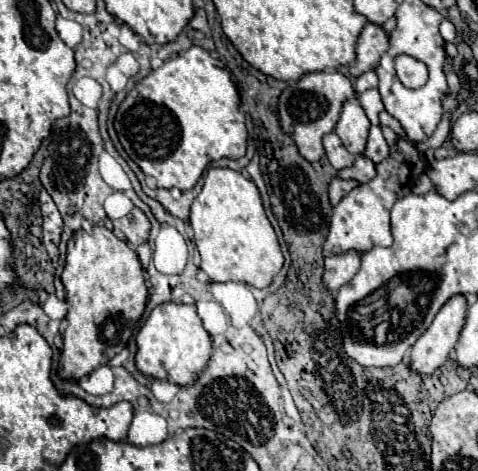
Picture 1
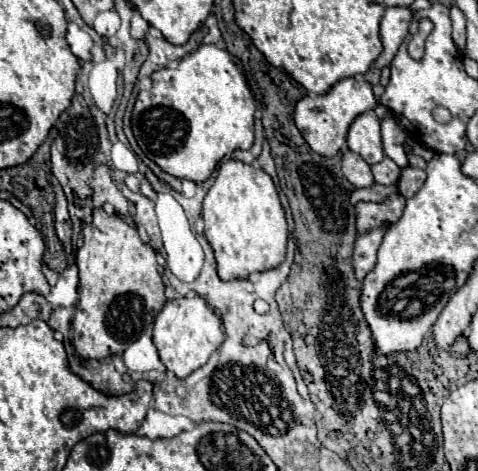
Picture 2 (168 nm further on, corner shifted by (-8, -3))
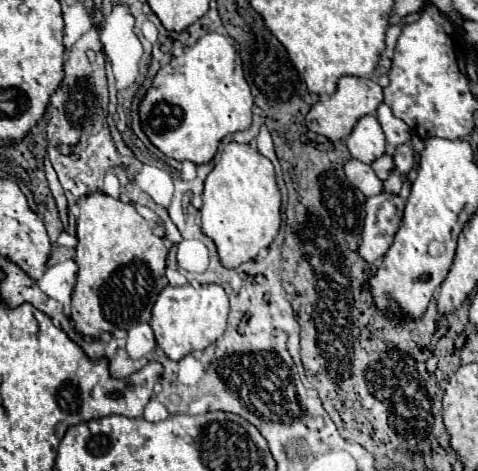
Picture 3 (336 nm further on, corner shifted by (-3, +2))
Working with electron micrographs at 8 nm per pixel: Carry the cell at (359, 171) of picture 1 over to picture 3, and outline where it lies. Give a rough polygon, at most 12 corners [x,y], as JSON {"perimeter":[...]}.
{"perimeter":[[391,154],[371,164],[381,180],[387,180],[393,170]]}

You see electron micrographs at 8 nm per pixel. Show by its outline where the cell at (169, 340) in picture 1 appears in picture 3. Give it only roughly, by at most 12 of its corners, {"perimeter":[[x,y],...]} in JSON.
{"perimeter":[[219,284],[165,286],[151,310],[171,360],[223,332],[229,300]]}

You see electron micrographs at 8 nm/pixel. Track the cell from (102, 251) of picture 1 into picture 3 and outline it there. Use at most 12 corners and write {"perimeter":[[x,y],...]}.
{"perimeter":[[77,202],[71,320],[149,322],[167,248],[135,204]]}

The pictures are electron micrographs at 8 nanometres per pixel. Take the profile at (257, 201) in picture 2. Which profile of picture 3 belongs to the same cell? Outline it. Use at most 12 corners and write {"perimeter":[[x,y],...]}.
{"perimeter":[[229,142],[205,180],[203,234],[225,268],[275,240],[271,160]]}

